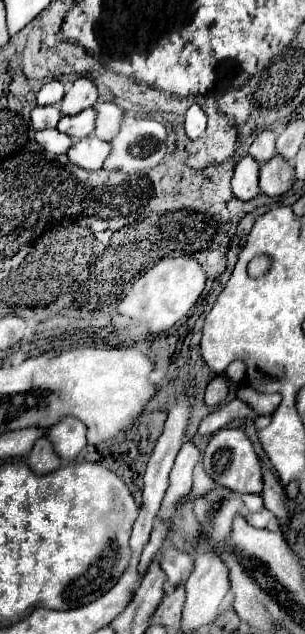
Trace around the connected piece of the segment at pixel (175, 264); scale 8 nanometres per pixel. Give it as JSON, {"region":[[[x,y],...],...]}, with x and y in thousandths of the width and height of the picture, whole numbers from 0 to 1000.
{"region":[[[610,404],[557,407],[557,410],[538,407],[433,448],[426,461],[387,479],[387,492],[420,502],[472,508],[485,521],[505,527],[538,524],[564,517],[597,498],[616,495],[616,489],[643,479],[649,467],[662,464],[669,445],[675,445],[675,432],[643,410]]]}

